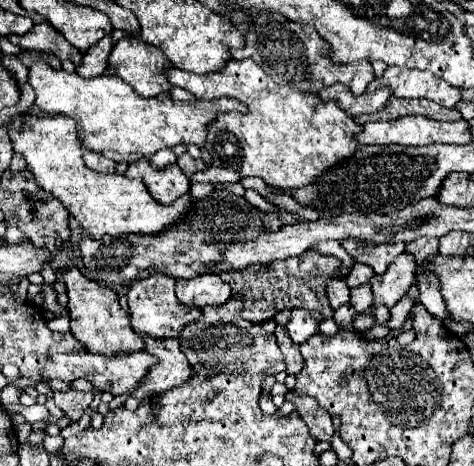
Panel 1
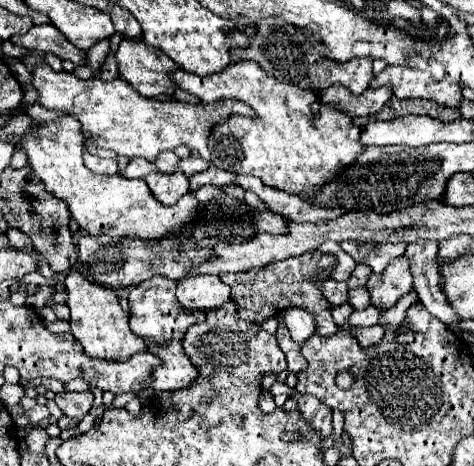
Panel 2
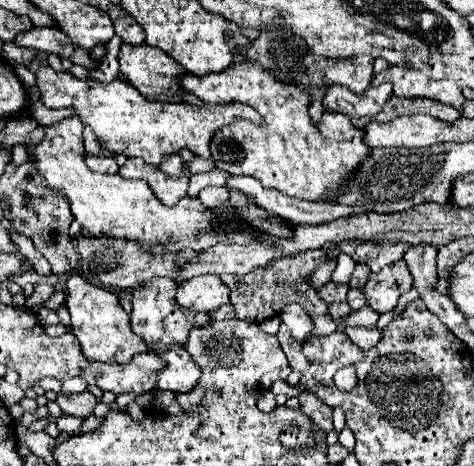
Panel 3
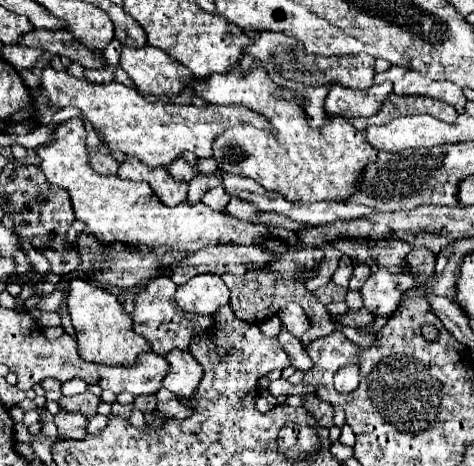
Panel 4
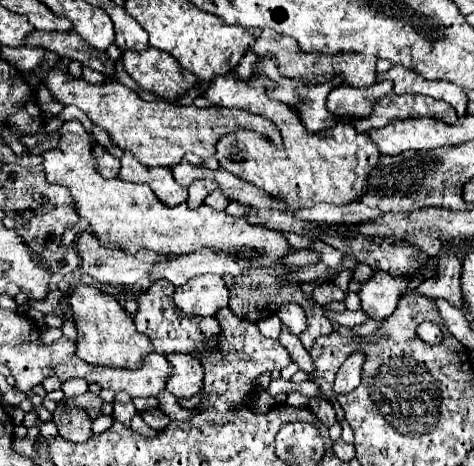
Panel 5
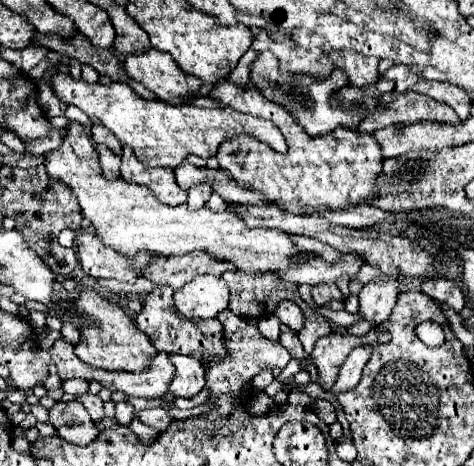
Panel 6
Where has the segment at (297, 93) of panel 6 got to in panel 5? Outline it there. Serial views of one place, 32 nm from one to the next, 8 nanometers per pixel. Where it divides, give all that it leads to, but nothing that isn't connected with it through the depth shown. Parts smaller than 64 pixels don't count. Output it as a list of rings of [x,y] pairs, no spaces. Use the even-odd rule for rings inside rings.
[[[272,56],[258,60],[256,70],[264,72],[274,82],[274,90],[270,90],[268,96],[294,106],[300,112],[300,118],[308,130],[320,132],[320,130],[332,126],[336,120],[350,120],[346,116],[330,114],[326,110],[326,96],[334,86],[340,84],[338,78],[332,82],[326,82],[326,84],[318,84],[318,86],[310,86],[302,80],[290,80],[290,78],[284,78],[278,74],[276,60]]]

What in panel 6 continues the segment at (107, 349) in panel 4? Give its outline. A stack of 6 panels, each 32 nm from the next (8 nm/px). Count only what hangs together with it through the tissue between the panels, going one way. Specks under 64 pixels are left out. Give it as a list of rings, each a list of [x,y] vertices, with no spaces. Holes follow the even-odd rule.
[[[82,288],[80,296],[72,300],[74,312],[86,324],[80,328],[80,342],[76,344],[76,356],[96,368],[104,370],[128,370],[138,372],[150,364],[150,356],[156,354],[156,348],[132,322],[132,318],[108,298],[100,296],[94,288]]]

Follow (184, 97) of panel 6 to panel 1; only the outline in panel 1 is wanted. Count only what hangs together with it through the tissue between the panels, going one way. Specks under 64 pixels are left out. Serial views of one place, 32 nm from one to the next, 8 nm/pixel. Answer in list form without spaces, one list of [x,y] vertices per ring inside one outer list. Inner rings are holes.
[[[138,36],[118,40],[110,50],[108,66],[142,98],[170,90],[170,82],[162,72],[172,64],[156,46],[148,46]]]

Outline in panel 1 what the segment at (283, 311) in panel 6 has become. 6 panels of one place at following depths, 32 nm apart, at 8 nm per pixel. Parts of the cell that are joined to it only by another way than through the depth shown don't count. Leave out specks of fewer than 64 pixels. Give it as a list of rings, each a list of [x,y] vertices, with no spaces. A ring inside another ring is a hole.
[[[294,310],[286,324],[286,330],[296,344],[302,344],[310,336],[314,336],[318,332],[318,328],[320,328],[318,322],[310,316],[308,310]]]

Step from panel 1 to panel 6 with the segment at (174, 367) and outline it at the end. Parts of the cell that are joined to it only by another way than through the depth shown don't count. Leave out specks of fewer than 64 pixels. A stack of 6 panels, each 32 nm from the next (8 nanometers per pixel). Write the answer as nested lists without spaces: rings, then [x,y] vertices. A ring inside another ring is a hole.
[[[172,356],[172,364],[176,366],[176,374],[168,386],[172,396],[192,398],[204,388],[204,366],[200,360],[192,360],[192,356]]]

